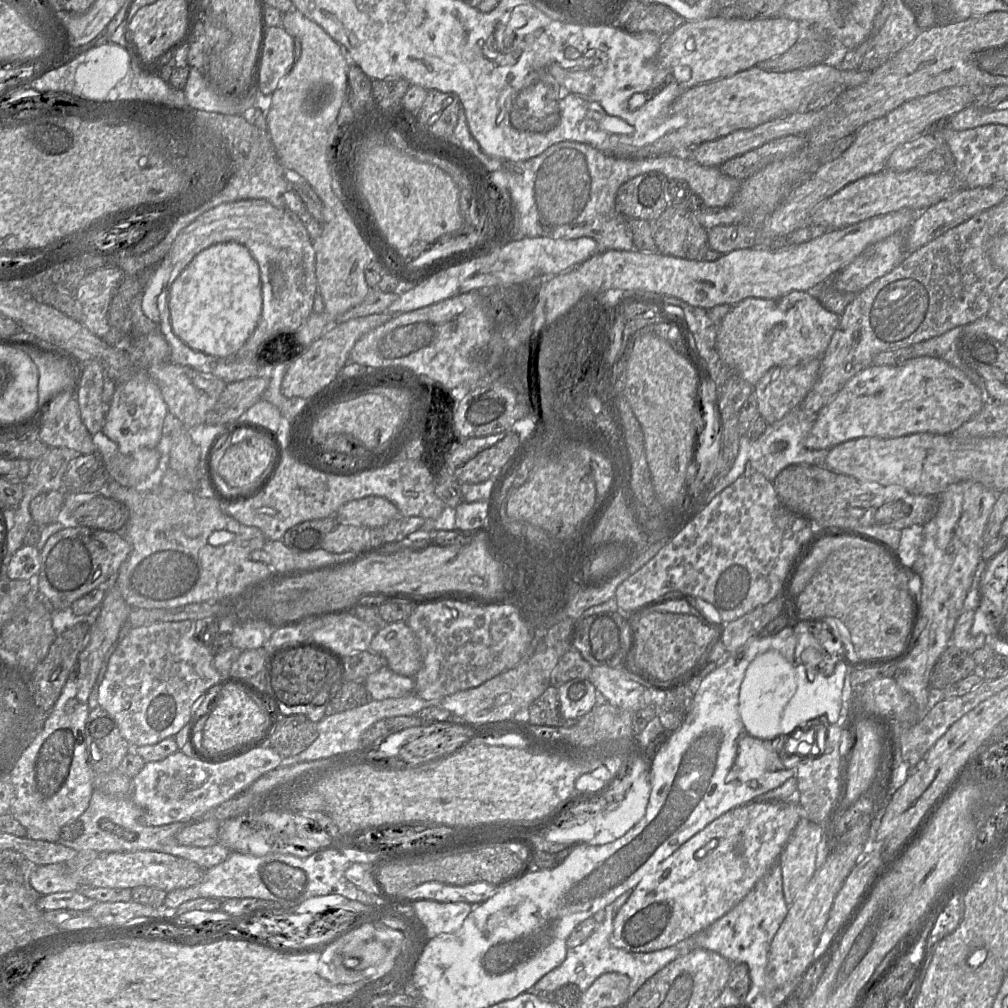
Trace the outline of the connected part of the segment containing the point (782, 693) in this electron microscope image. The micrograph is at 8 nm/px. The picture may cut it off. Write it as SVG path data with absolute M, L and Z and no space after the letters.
M769 650L763 654L758 655L747 667L743 682L740 687L739 692L739 713L741 716L741 720L747 732L758 739L764 740L773 740L780 735L780 720L783 713L783 710L792 696L795 694L797 689L797 682L796 682L796 671L795 671L795 653L794 653L794 661L787 660L782 654L775 650Z

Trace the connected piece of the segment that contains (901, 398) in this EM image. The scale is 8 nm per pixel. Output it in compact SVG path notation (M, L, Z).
M914 357L898 366L871 364L848 380L821 408L805 439L805 447L828 451L841 443L862 437L889 439L914 433L950 435L979 414L986 402L981 389L965 373L938 358Z

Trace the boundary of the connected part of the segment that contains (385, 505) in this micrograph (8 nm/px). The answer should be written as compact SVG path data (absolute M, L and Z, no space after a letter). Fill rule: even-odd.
M367 496L344 504L334 517L337 524L374 528L383 527L393 518L399 518L399 510L386 498Z

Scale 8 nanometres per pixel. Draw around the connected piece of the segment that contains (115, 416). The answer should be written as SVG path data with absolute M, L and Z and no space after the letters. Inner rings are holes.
M138 373L131 379L118 382L102 431L118 445L119 452L127 455L142 448L157 447L166 433L169 411L157 384L146 373Z

